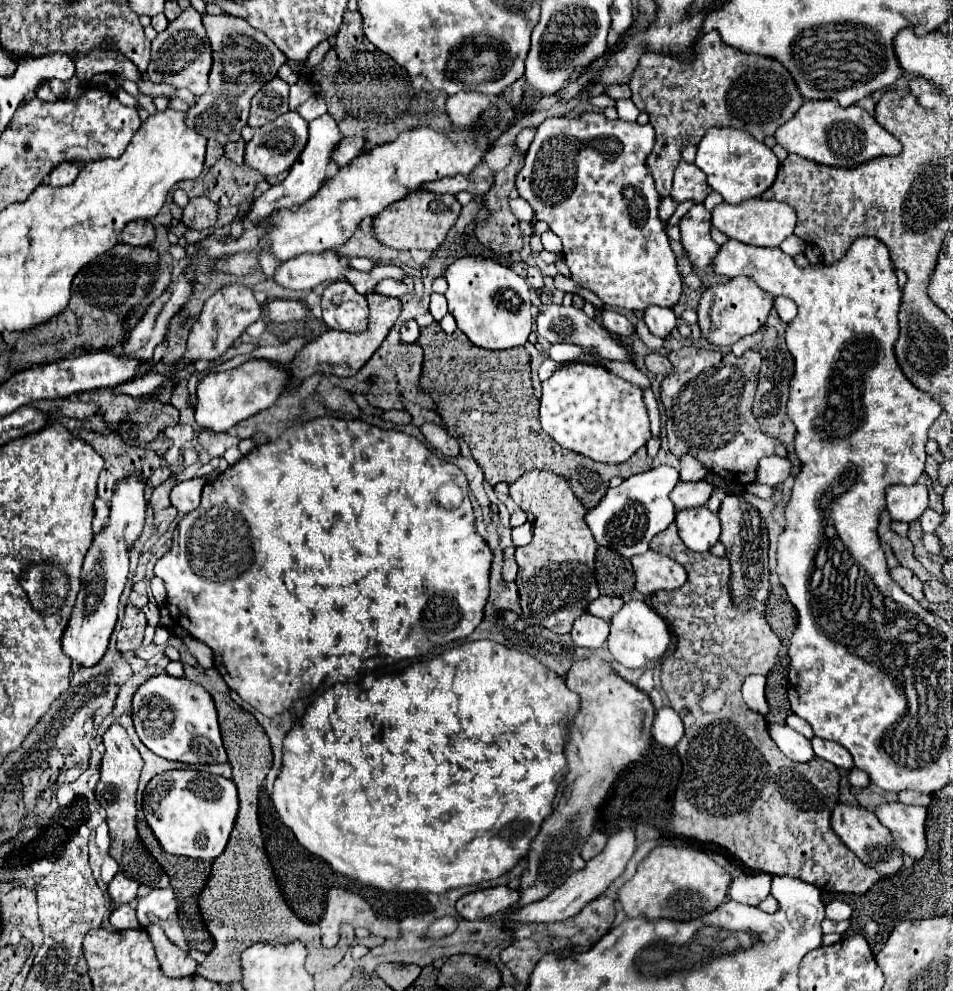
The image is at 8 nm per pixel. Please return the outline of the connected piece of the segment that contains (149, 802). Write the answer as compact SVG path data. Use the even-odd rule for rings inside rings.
M167 770L157 774L143 792L143 814L161 848L175 856L217 858L229 840L239 800L233 780L199 770Z

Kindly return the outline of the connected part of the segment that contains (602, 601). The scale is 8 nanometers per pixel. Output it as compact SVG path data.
M599 596L597 600L593 600L587 606L587 612L593 616L609 620L621 606L623 606L623 598L619 598L619 596Z

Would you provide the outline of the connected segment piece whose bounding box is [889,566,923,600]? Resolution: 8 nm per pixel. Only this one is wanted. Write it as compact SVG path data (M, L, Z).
M897 566L897 568L889 570L889 572L891 572L891 578L893 578L907 594L911 594L915 600L921 600L921 598L923 598L921 580L919 580L911 570L907 570L907 568L903 568L903 566Z

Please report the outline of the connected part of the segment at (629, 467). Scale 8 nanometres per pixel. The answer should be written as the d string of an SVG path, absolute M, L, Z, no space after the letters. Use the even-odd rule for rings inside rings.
M439 322L421 328L419 338L423 338L425 350L419 388L431 396L435 412L441 416L447 430L467 442L491 486L497 482L513 484L527 470L549 470L557 476L565 476L577 500L591 510L605 496L613 476L629 478L631 474L651 468L653 460L647 456L645 448L637 450L635 456L623 464L601 464L587 456L577 456L577 452L569 452L555 440L549 440L549 436L541 432L537 420L539 400L533 394L529 354L523 346L489 352L469 344L469 338L461 330L453 334L443 332Z

